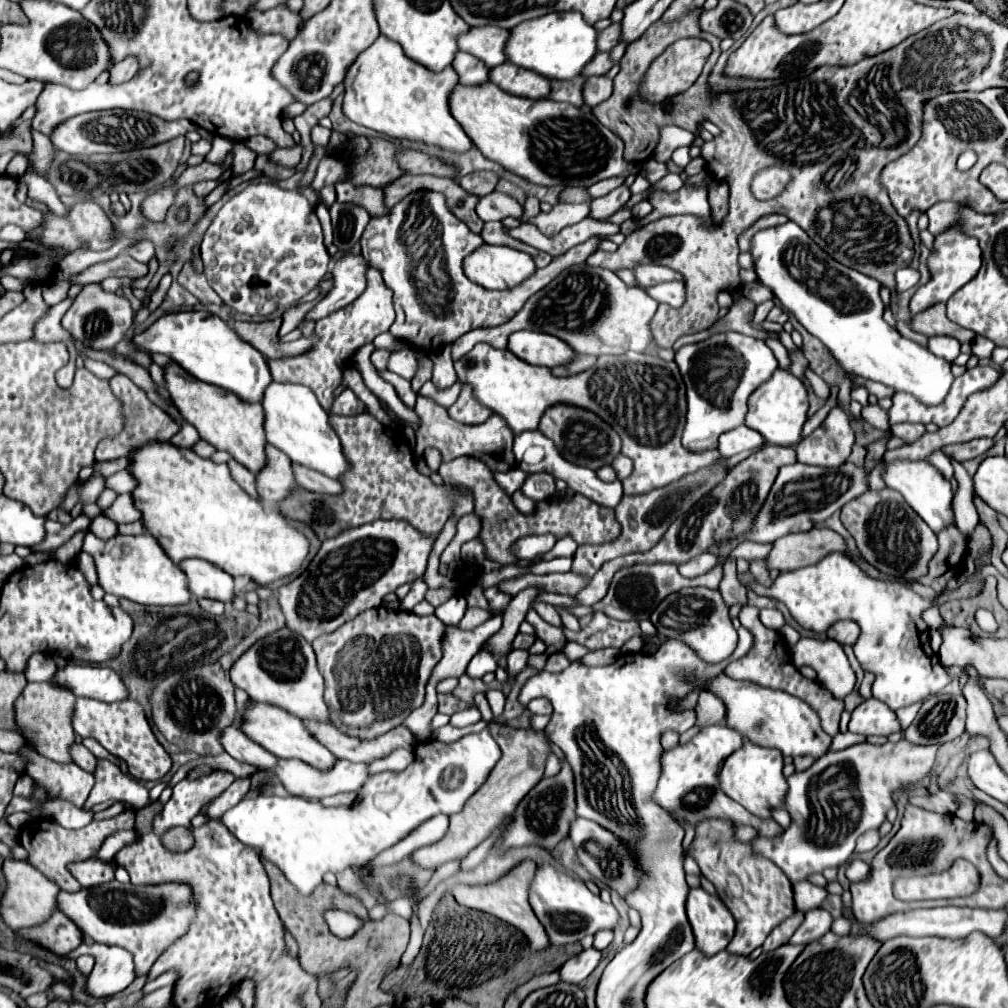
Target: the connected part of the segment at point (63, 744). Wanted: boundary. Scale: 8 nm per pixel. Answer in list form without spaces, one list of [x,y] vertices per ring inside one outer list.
[[[51,682],[25,686],[23,694],[15,702],[15,724],[19,726],[21,734],[37,754],[51,758],[55,762],[71,762],[69,746],[75,742],[75,732],[71,726],[73,704],[75,704],[73,694]]]

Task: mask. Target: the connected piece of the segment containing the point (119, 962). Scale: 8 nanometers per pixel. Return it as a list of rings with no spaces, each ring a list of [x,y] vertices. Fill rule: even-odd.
[[[83,942],[77,949],[65,955],[77,959],[82,955],[95,958],[95,968],[89,976],[87,994],[95,998],[111,998],[123,992],[135,980],[133,956],[123,948],[109,948],[105,944]],[[97,949],[97,956],[95,955]]]

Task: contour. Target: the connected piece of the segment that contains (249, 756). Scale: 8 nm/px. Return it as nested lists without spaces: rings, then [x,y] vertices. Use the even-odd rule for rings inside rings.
[[[229,726],[225,728],[225,732],[221,732],[221,746],[231,758],[247,762],[255,768],[263,768],[267,772],[271,772],[277,764],[277,758],[273,754],[249,740],[237,726]]]

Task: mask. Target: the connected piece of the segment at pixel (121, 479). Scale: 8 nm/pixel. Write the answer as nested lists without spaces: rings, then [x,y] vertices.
[[[123,470],[123,472],[117,472],[109,478],[105,478],[105,486],[111,488],[113,492],[117,492],[117,494],[129,494],[137,486],[137,482],[135,482],[135,478],[131,476],[129,470]]]

